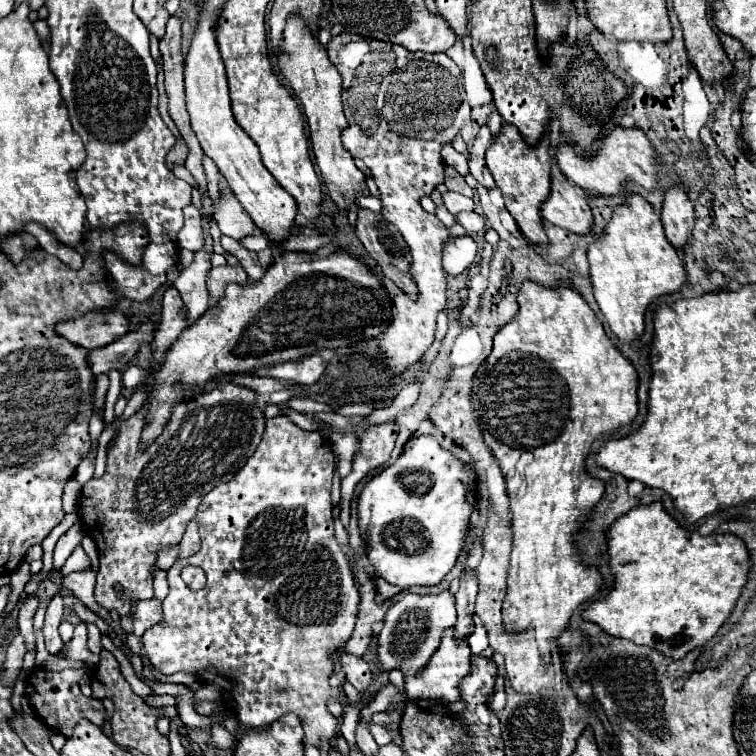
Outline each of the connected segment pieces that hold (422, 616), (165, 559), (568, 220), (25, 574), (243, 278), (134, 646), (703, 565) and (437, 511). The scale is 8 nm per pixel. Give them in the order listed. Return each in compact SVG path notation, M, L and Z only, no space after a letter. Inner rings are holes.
M441 592L437 596L405 594L397 604L393 604L385 616L385 626L379 640L379 664L385 672L399 668L403 676L419 674L427 668L431 656L437 652L445 630L453 628L457 622L455 598L451 592Z
M175 546L175 548L169 548L169 550L165 550L165 552L161 552L161 554L159 554L159 558L157 558L157 560L159 560L161 570L169 570L169 568L175 564L177 554L179 554L177 546Z
M559 170L553 172L551 194L541 208L541 216L573 234L589 234L593 230L593 214L587 200Z
M23 562L13 574L11 574L11 580L15 582L15 586L13 586L13 594L11 594L11 598L9 598L9 604L7 604L7 612L17 604L17 600L21 598L21 590L23 590L23 586L25 586L25 582L29 580L31 576L29 576L29 564L27 562Z
M221 266L221 268L211 268L207 274L207 290L215 300L221 300L225 294L227 284L247 284L247 274L241 266Z
M125 633L127 644L130 647L131 651L137 655L139 655L144 664L149 664L149 660L145 658L145 652L143 652L142 646L141 646L141 637L136 637L133 634L127 634Z
M651 502L651 504L643 504L639 508L633 508L629 514L621 516L607 532L607 540L609 540L609 564L611 564L611 570L613 570L613 576L615 576L615 588L599 598L597 602L593 602L585 612L585 620L591 620L595 624L599 624L605 632L613 634L613 636L619 636L619 638L629 638L631 642L635 644L643 644L643 646L649 646L653 650L659 650L663 656L667 658L673 658L673 660L681 660L685 658L691 650L695 648L703 648L721 628L723 624L729 620L729 616L733 614L735 606L737 606L737 600L741 598L741 592L749 580L749 572L751 572L751 556L749 556L749 550L745 546L745 542L733 534L709 534L709 536L701 536L699 532L687 532L683 530L661 506L661 502Z
M417 436L417 438L411 438L407 444L405 444L405 450L401 454L401 458L393 464L393 466L387 466L385 470L381 470L377 476L371 478L371 482L365 484L365 488L361 490L359 494L359 506L357 506L357 514L359 514L359 526L361 530L369 536L369 564L375 568L375 576L377 578L385 578L387 582L391 584L397 584L397 586L403 586L403 588L411 588L415 584L419 586L435 586L439 584L447 574L449 570L455 566L459 554L463 552L465 548L465 540L469 536L469 524L471 524L471 516L477 512L477 496L475 492L471 490L469 486L471 482L471 468L461 462L451 450L445 450L435 438L429 438L429 436Z

